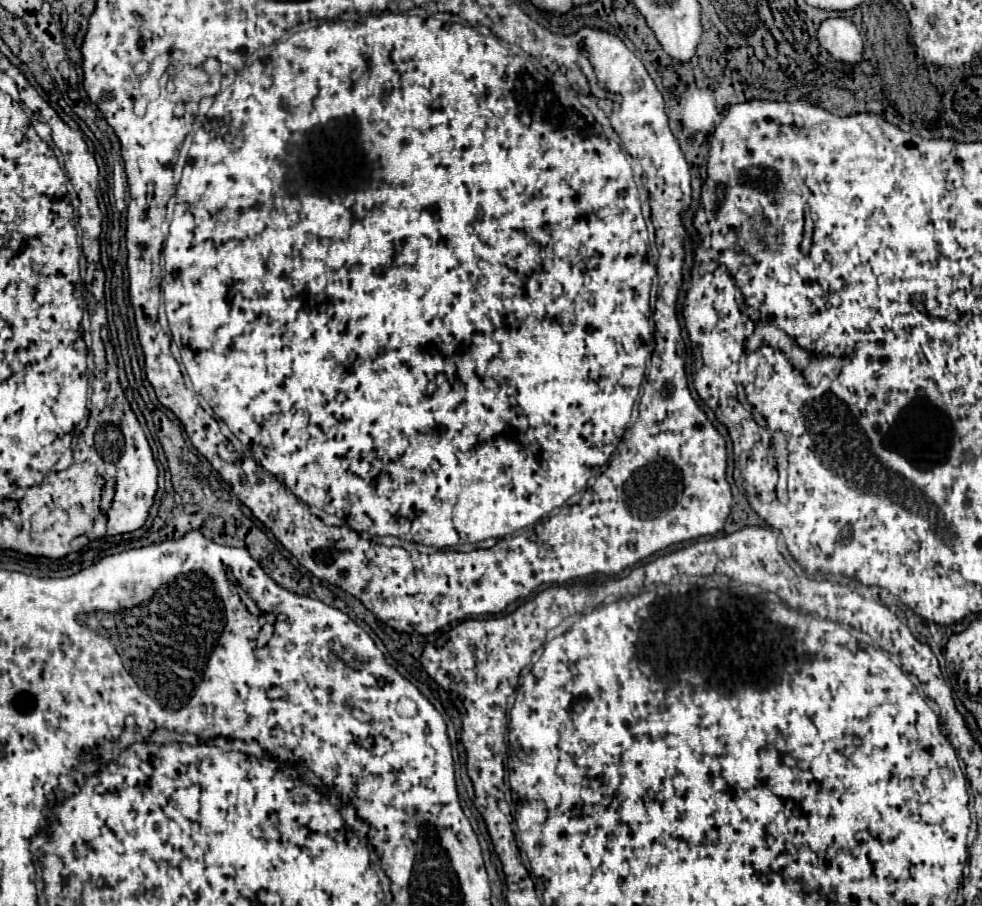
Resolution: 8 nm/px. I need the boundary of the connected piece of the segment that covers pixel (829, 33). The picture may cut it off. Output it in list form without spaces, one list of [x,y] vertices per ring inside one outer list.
[[[830,17],[818,29],[820,45],[838,61],[858,63],[862,59],[862,37],[856,25],[846,17]]]

